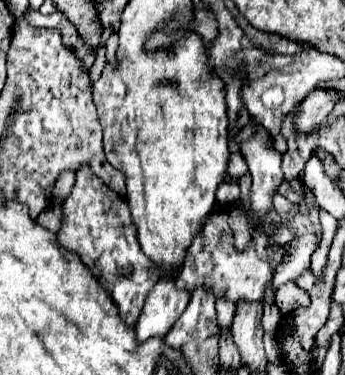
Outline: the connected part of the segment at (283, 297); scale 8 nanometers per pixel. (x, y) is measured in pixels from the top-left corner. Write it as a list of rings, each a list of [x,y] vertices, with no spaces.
[[[293,281],[291,283],[285,283],[277,289],[275,293],[275,303],[279,307],[279,311],[285,311],[289,313],[295,305],[309,305],[311,303],[311,297],[307,291],[299,289]]]

